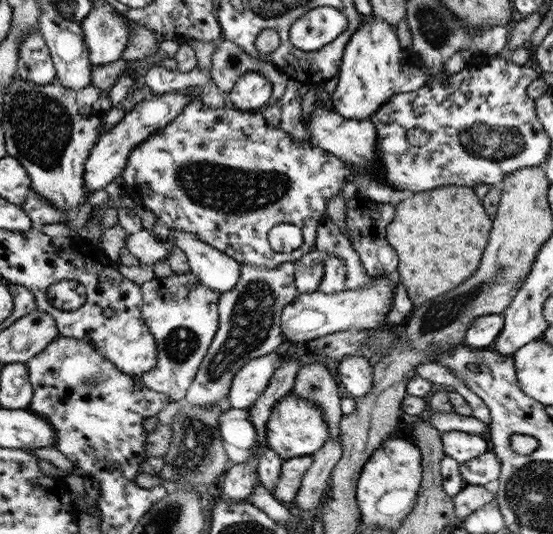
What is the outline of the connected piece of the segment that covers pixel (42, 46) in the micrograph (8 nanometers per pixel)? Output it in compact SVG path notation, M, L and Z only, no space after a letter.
M30 31L27 37L23 37L17 75L39 86L51 84L57 79L49 48L38 31Z

